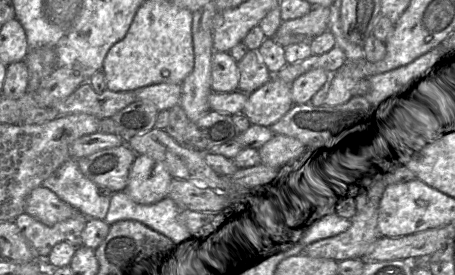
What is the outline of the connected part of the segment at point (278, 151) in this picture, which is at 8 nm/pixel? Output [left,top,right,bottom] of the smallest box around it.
[259,135,303,167]

